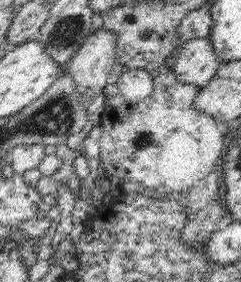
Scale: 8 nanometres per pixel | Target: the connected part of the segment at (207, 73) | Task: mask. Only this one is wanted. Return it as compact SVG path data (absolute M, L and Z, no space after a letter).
M211 35L189 38L179 47L179 56L174 66L175 73L183 80L205 87L225 61L215 52Z

